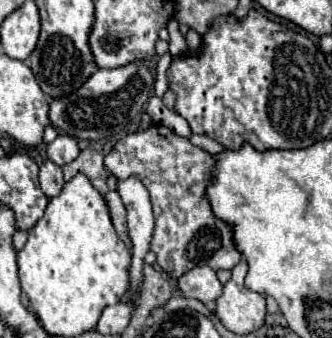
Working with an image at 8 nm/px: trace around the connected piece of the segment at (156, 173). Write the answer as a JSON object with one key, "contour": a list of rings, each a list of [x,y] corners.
{"contour":[[[152,124],[142,132],[126,134],[104,158],[104,166],[112,176],[122,180],[138,176],[150,192],[152,212],[156,218],[150,248],[156,252],[160,268],[174,280],[194,266],[230,270],[242,258],[232,242],[232,228],[212,214],[210,202],[204,196],[212,164],[214,160],[206,150],[160,124]]]}

